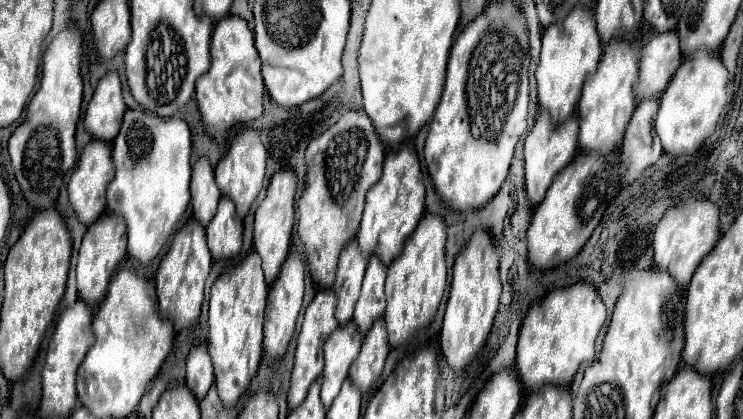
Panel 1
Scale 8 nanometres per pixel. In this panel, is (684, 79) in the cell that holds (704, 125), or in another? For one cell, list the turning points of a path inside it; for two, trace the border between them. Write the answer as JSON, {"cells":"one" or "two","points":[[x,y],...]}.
{"cells":"one","points":[[701,102]]}

